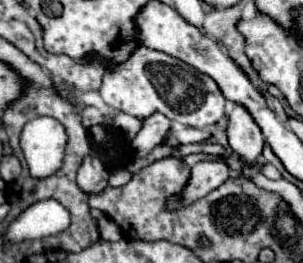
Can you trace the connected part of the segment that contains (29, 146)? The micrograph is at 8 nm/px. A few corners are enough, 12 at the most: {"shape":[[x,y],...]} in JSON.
{"shape":[[52,117],[22,129],[32,177],[62,165],[66,133]]}

